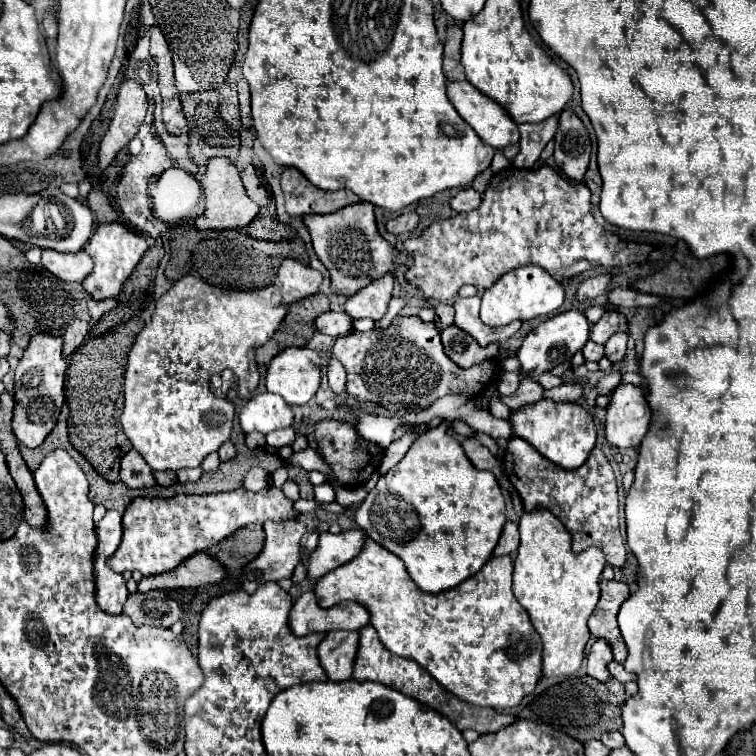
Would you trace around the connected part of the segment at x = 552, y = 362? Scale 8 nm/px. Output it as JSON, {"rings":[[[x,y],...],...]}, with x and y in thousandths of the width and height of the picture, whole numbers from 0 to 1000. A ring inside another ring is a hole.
{"rings":[[[767,410],[741,413],[741,415],[720,423],[693,447],[693,452],[683,468],[690,481],[690,489],[696,492],[696,497],[706,500],[706,495],[730,489],[730,487],[751,479],[762,466],[770,466],[772,455],[778,452],[778,439],[780,439],[780,429],[778,429],[772,413],[767,413]]]}

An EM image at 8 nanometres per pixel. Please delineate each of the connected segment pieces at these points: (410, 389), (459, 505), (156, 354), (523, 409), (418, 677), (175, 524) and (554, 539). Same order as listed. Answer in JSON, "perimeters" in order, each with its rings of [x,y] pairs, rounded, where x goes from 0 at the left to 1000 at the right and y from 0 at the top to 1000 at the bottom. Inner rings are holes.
{"perimeters":[[[[524,418],[513,434],[495,434],[489,439],[468,437],[444,450],[439,468],[455,481],[460,492],[458,516],[468,526],[500,532],[519,545],[526,542],[529,532],[540,532],[548,540],[566,540],[593,521],[627,529],[661,503],[659,476],[643,476],[619,489],[606,487],[590,471],[574,426],[558,426],[553,418]]],[[[598,557],[586,558],[594,558],[590,560],[593,566],[590,561],[582,561],[579,566],[563,569],[542,590],[537,603],[508,630],[503,630],[497,646],[489,648],[484,661],[471,675],[474,696],[495,717],[534,741],[537,754],[550,775],[571,786],[595,780],[616,765],[627,762],[651,735],[651,728],[661,712],[667,690],[671,689],[668,659],[653,627],[646,622],[630,622],[622,614],[608,585],[593,574]]],[[[254,362],[233,370],[206,399],[201,423],[180,444],[169,468],[164,497],[167,532],[159,550],[164,574],[201,622],[259,619],[275,601],[288,598],[294,585],[304,579],[312,540],[299,524],[283,521],[280,497],[294,495],[294,489],[302,487],[310,492],[310,511],[317,521],[336,519],[344,503],[336,466],[362,444],[378,413],[381,405],[360,405],[360,386],[354,378],[339,384],[302,384],[272,376],[267,368]]],[[[720,526],[704,534],[693,534],[677,542],[672,558],[677,561],[677,577],[696,582],[720,606],[725,606],[728,611],[733,611],[746,622],[762,622],[765,616],[770,616],[788,585],[788,566],[783,548],[759,532],[735,534]]],[[[481,828],[476,833],[476,857],[474,857],[474,868],[471,868],[471,878],[468,878],[468,892],[466,892],[468,899],[492,899],[492,902],[503,902],[513,910],[521,910],[548,926],[556,926],[558,931],[569,934],[571,939],[582,942],[585,947],[590,947],[603,963],[608,966],[616,966],[616,963],[624,963],[630,966],[632,971],[648,971],[648,968],[659,968],[661,963],[677,958],[680,947],[675,944],[664,944],[664,942],[656,942],[653,937],[632,937],[632,934],[624,934],[624,931],[616,931],[611,926],[606,926],[603,921],[598,921],[598,915],[593,915],[590,910],[585,910],[571,894],[569,889],[563,889],[563,884],[558,884],[556,878],[550,878],[548,873],[540,873],[540,870],[529,870],[529,868],[521,868],[516,865],[505,849],[500,847],[500,839],[492,828]]],[[[357,643],[344,651],[328,651],[323,646],[272,656],[235,653],[228,659],[177,659],[161,683],[164,709],[156,728],[146,735],[143,746],[151,757],[183,754],[190,762],[222,757],[259,730],[270,730],[304,709],[315,698],[352,688],[384,688],[394,677],[370,646]]],[[[706,675],[690,677],[688,683],[688,720],[680,741],[680,788],[701,812],[701,820],[709,836],[717,844],[720,865],[717,865],[717,892],[720,894],[746,894],[759,892],[772,870],[772,857],[780,844],[778,817],[788,804],[794,791],[794,762],[802,749],[802,738],[794,725],[775,725],[762,733],[754,725],[754,704],[743,698],[743,690],[728,675]]]]}

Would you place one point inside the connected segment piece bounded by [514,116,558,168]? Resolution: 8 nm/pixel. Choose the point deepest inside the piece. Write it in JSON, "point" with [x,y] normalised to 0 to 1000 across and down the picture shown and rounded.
{"point":[705,181]}

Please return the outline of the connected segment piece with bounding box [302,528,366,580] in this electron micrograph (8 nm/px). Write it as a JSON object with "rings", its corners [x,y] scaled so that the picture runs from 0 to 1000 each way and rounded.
{"rings":[[[460,701],[450,706],[429,704],[423,706],[423,717],[418,730],[405,735],[399,730],[399,743],[407,751],[407,765],[421,767],[431,757],[463,743],[471,733],[476,733],[476,725],[484,720],[484,706],[474,701]]]}

